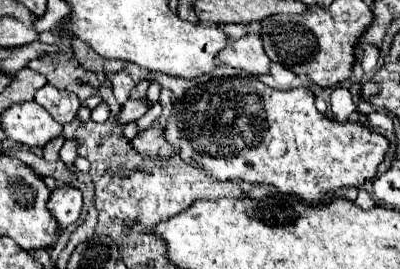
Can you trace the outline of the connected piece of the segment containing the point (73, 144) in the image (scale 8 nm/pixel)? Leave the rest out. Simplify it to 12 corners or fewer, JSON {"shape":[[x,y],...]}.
{"shape":[[68,139],[60,159],[72,167],[78,159],[78,139]]}

